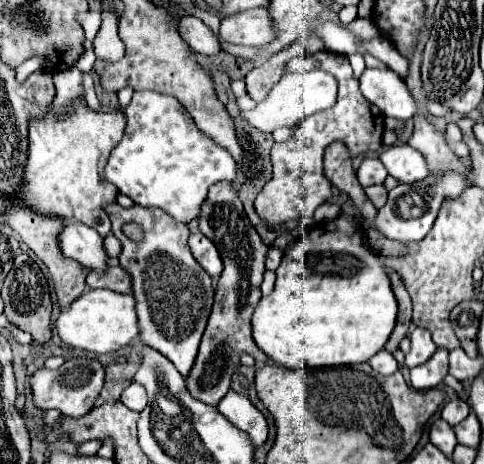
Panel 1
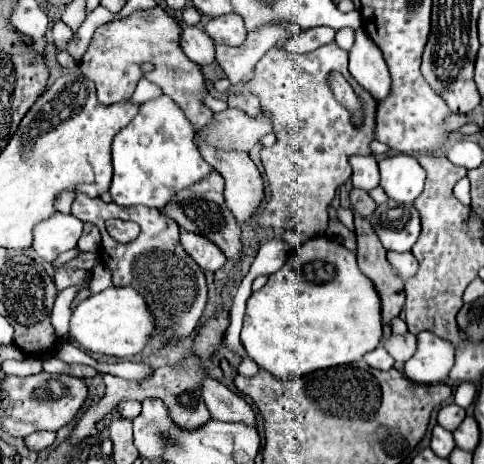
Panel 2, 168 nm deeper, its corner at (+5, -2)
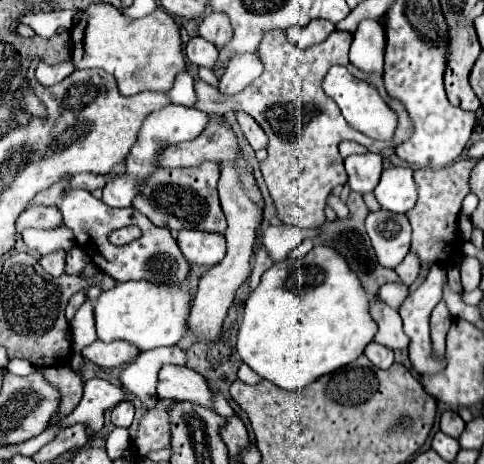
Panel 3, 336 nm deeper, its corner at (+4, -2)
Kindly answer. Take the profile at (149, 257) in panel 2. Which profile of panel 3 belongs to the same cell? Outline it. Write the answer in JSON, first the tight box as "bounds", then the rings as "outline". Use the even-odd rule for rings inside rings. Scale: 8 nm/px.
{"bounds":[29,176,189,284],"outline":[[[63,176],[57,184],[39,192],[29,202],[29,206],[55,206],[55,208],[59,208],[61,216],[63,216],[63,226],[67,226],[73,232],[77,246],[83,248],[91,256],[93,264],[99,270],[103,270],[105,274],[109,274],[117,282],[151,280],[151,282],[165,282],[165,284],[171,284],[171,282],[187,284],[189,262],[181,254],[177,242],[173,240],[173,236],[167,228],[153,226],[151,220],[147,220],[147,216],[143,216],[141,212],[135,212],[133,208],[127,208],[127,210],[107,208],[107,204],[103,204],[101,200],[91,196],[87,190],[77,190],[77,188],[69,190],[69,182],[65,182],[65,180],[71,180],[71,176]],[[129,224],[135,224],[141,228],[143,236],[139,238],[139,244],[113,246],[109,242],[109,234],[113,230],[119,230]]]}

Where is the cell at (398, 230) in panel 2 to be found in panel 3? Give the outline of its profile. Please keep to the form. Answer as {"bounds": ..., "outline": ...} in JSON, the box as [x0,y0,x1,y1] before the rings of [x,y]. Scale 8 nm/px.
{"bounds":[365,210,411,268],"outline":[[[377,210],[367,216],[365,226],[379,264],[385,268],[401,264],[411,246],[411,224],[407,216]]]}

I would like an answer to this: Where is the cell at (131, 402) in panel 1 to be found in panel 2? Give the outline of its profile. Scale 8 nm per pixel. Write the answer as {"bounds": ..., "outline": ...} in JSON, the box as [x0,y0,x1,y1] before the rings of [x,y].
{"bounds":[118,400,142,418],"outline":[[[122,400],[118,404],[118,412],[126,418],[136,418],[140,414],[140,410],[142,410],[142,404],[138,400]]]}

